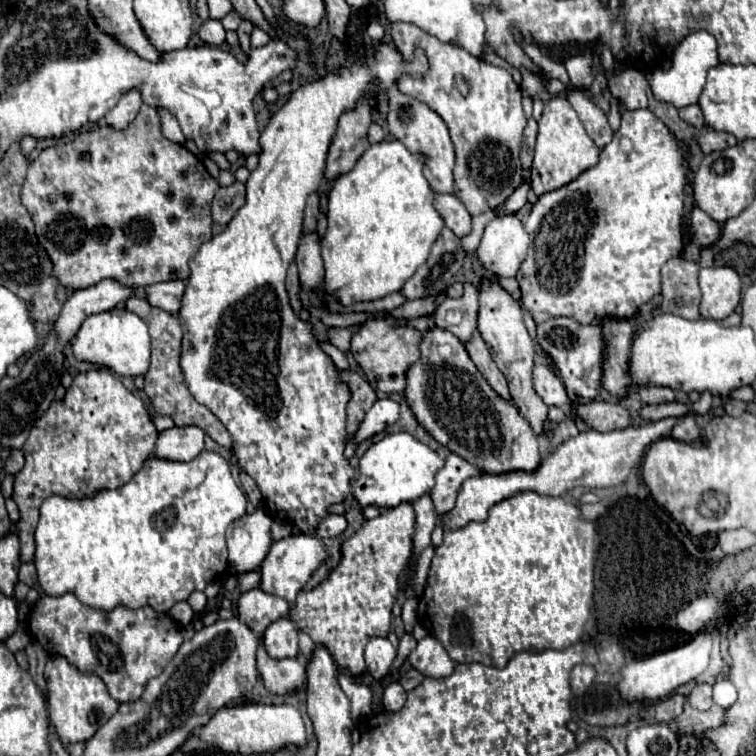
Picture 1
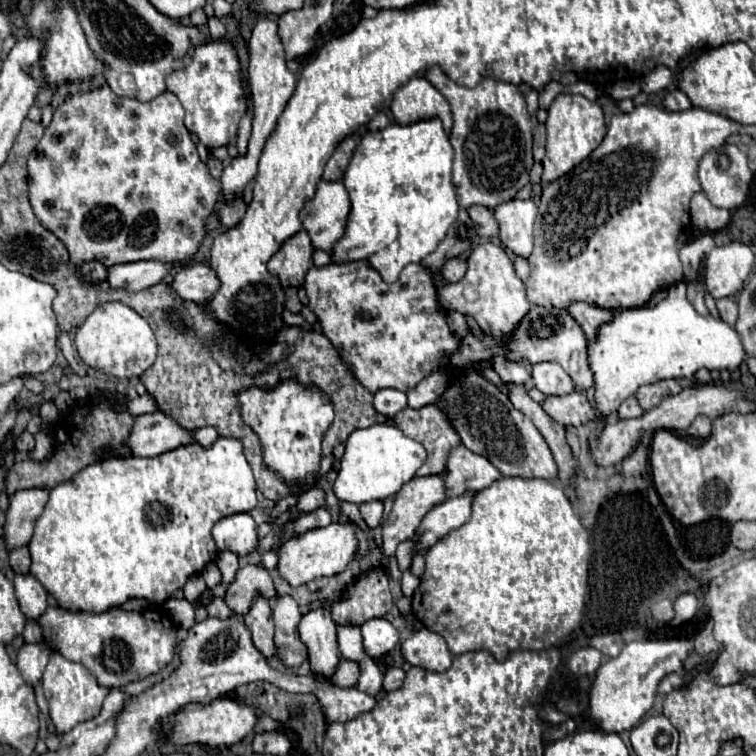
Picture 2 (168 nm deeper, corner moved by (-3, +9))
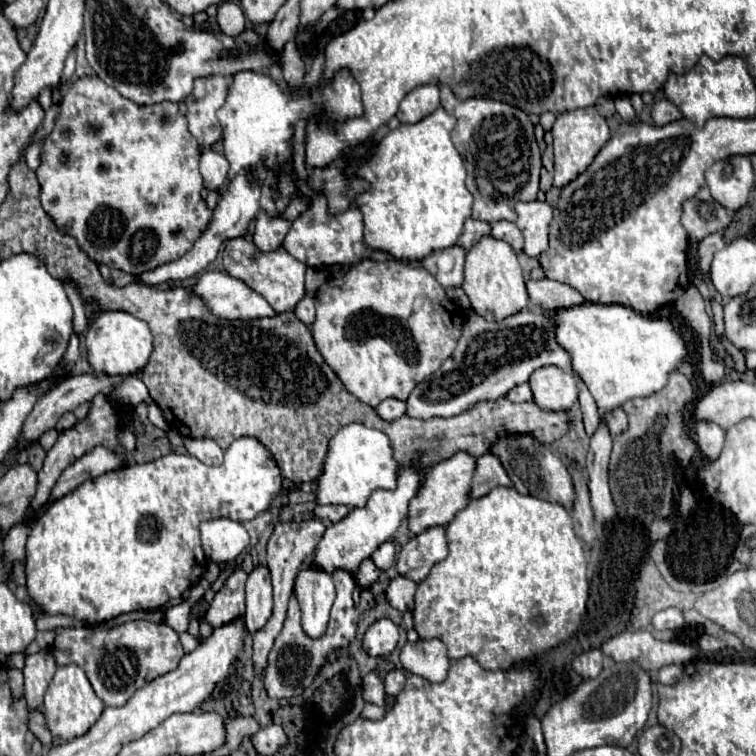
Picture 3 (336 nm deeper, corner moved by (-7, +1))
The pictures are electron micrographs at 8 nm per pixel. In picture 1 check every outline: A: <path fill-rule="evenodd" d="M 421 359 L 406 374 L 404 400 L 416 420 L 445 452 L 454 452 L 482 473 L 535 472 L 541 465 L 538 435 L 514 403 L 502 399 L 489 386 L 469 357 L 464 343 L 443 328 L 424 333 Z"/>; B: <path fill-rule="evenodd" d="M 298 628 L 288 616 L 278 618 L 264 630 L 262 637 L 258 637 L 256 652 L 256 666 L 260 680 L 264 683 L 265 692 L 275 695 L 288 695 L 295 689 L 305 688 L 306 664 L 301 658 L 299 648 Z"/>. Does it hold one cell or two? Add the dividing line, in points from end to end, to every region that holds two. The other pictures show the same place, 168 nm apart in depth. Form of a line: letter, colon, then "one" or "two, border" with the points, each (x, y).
A: one
B: two, border (262, 637), (265, 650), (271, 657), (300, 657)

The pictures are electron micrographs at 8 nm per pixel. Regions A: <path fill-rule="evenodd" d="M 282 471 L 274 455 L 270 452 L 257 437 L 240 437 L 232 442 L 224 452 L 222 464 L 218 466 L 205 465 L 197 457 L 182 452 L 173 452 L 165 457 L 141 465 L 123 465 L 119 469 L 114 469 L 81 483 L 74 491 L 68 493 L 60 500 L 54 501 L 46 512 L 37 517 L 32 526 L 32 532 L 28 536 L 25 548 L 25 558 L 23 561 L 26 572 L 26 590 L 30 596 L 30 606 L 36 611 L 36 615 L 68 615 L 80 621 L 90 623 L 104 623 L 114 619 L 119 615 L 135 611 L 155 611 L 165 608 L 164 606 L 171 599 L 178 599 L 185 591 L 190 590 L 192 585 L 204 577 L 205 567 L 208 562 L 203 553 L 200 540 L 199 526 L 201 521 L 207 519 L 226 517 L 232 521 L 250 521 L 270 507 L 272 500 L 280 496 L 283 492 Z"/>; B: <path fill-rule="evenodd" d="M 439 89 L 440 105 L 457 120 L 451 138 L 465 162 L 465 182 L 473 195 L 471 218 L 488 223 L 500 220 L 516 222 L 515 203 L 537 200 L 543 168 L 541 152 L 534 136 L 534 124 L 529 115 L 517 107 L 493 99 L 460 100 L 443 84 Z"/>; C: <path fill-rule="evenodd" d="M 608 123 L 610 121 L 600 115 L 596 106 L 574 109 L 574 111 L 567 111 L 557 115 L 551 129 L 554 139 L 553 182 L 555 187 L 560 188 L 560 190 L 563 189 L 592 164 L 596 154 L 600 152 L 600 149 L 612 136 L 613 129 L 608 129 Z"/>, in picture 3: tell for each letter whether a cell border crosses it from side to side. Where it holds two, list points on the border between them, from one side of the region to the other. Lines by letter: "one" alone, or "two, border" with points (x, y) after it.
A: one
B: one
C: one

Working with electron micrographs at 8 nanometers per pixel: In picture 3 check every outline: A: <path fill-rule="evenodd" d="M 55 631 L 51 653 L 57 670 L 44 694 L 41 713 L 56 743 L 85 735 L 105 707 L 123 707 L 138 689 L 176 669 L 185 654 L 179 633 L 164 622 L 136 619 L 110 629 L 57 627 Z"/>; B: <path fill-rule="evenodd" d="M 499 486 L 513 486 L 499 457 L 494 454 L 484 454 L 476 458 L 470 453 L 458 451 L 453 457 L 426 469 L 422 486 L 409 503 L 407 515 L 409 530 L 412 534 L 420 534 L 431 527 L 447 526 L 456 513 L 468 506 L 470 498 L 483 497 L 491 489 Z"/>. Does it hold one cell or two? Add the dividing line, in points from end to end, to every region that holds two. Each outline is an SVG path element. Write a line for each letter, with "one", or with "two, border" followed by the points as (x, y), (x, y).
A: two, border (57, 666), (70, 663), (77, 664), (83, 670), (93, 692), (105, 706)
B: two, border (477, 458), (469, 490), (471, 497)

